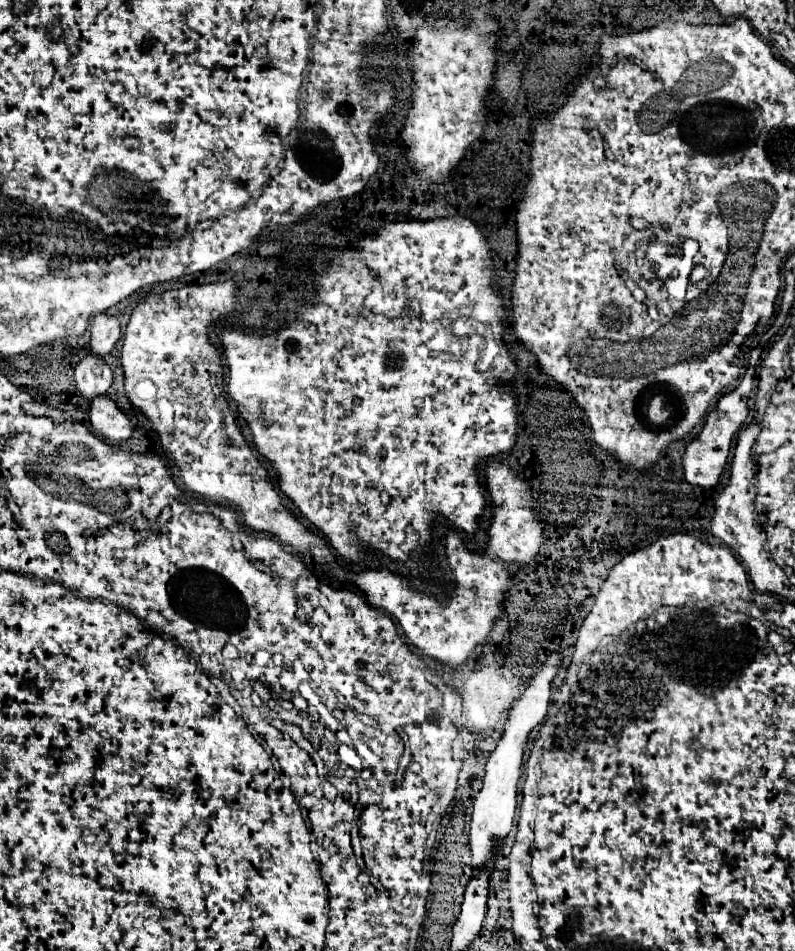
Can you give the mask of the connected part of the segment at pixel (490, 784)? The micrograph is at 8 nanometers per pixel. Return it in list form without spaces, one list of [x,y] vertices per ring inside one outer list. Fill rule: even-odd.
[[[554,650],[546,656],[542,668],[538,674],[532,678],[528,688],[524,690],[522,698],[512,706],[508,714],[508,722],[504,726],[504,734],[490,754],[486,762],[486,776],[484,776],[484,786],[474,798],[474,810],[472,810],[472,824],[470,824],[470,850],[472,850],[472,868],[480,868],[486,864],[486,860],[492,860],[502,844],[502,840],[508,836],[514,814],[516,814],[516,802],[518,802],[518,782],[522,776],[522,760],[524,760],[524,746],[530,740],[530,732],[544,722],[548,704],[550,704],[550,688],[552,680],[558,674],[562,666],[562,652]],[[498,836],[498,840],[492,840]]]

